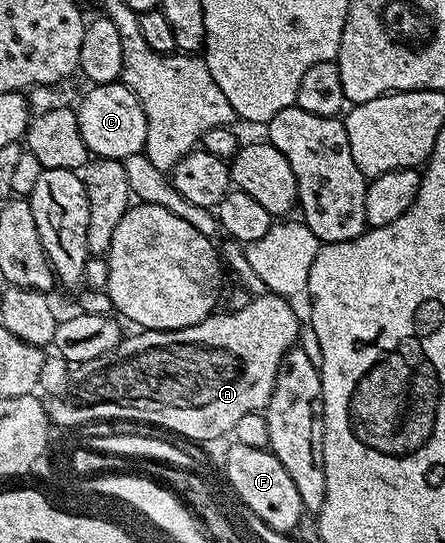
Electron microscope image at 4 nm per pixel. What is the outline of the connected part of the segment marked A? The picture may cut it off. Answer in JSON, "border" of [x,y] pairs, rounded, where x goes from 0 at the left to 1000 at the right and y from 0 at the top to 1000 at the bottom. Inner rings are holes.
{"border":[[[575,543],[542,571],[494,573],[434,600],[378,611],[306,610],[306,619],[288,617],[270,626],[256,648],[227,652],[227,659],[175,672],[162,683],[169,687],[151,716],[110,737],[117,783],[169,788],[175,781],[204,781],[211,773],[306,773],[312,781],[378,788],[420,810],[443,814],[526,797],[535,773],[548,762],[598,753],[622,703],[622,681],[640,652],[665,639],[676,619],[676,595],[670,578],[654,569],[656,554],[640,545],[593,543]]]}

